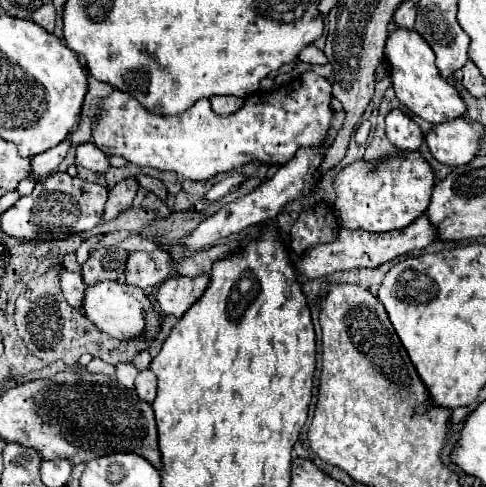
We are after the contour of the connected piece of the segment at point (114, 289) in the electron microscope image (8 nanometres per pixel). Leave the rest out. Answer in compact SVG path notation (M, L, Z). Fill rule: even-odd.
M112 280L96 282L96 284L86 288L82 312L100 332L106 332L108 336L118 338L118 340L132 340L132 338L136 338L136 334L138 336L142 336L142 334L156 336L160 332L158 312L154 310L146 292L136 288L136 286L118 284L118 282L112 282Z

